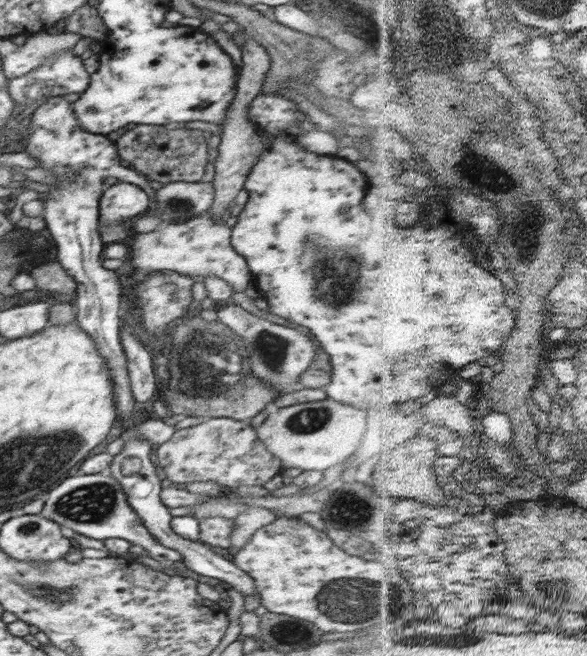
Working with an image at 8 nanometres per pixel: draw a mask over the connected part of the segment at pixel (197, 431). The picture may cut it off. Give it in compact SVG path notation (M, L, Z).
M207 418L196 426L176 429L170 440L163 442L154 450L153 459L155 464L167 474L166 479L177 486L212 481L218 486L229 489L241 486L262 487L277 474L283 473L283 462L278 457L274 457L265 447L252 425L231 418Z

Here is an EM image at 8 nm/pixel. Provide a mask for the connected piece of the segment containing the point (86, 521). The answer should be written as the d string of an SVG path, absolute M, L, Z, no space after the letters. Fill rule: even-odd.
M110 468L98 474L66 478L60 486L48 492L42 514L48 520L72 528L74 532L94 540L123 538L131 544L139 544L154 560L161 563L171 564L182 559L177 550L162 546L148 532L138 513L128 504L124 489L118 484L118 480L112 478Z

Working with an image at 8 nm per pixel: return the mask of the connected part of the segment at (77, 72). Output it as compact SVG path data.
M68 49L59 55L48 57L40 67L34 69L30 74L17 79L9 79L7 91L17 111L38 102L38 100L86 91L90 84L91 74L86 71L82 61L79 56L74 54L72 49Z

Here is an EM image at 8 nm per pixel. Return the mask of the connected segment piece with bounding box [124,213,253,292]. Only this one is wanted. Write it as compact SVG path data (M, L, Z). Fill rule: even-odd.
M207 214L192 216L182 222L168 222L148 233L133 232L124 241L129 248L128 260L136 268L176 272L186 276L216 276L226 281L234 291L244 292L253 276L246 260L231 246L231 229L216 223Z

